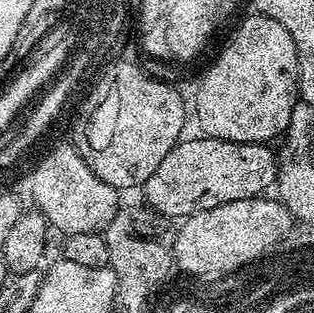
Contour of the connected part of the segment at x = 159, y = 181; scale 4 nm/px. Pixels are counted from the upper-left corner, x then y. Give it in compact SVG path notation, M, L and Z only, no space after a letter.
M198 137L176 142L169 156L161 160L157 172L143 183L141 193L147 197L146 205L155 213L168 220L182 220L233 200L266 195L270 191L267 189L276 185L277 154L270 150L270 145Z

